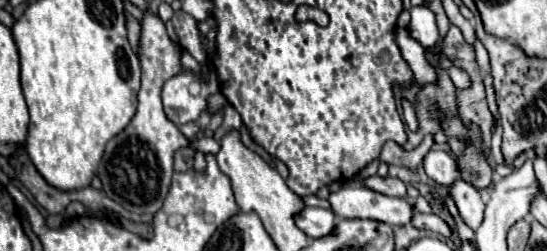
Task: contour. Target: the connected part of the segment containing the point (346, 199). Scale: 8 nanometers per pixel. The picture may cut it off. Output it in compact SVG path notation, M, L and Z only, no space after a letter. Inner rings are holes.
M361 184L343 186L337 192L331 192L327 200L333 214L339 218L371 218L397 226L409 224L413 216L413 206L405 198L391 198Z

